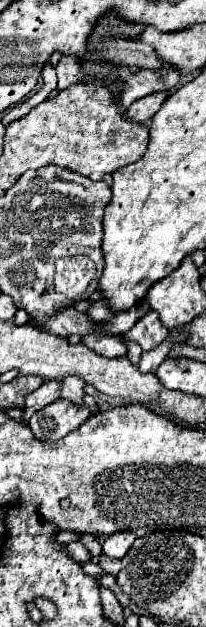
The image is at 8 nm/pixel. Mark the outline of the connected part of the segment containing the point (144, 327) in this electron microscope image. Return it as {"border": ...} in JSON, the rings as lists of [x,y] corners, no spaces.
{"border":[[[155,311],[147,313],[143,319],[139,319],[133,329],[129,329],[123,339],[125,341],[135,341],[143,347],[143,351],[151,351],[155,349],[161,341],[165,341],[165,337],[169,335],[169,329],[163,327],[163,323],[159,321],[159,315]]]}

